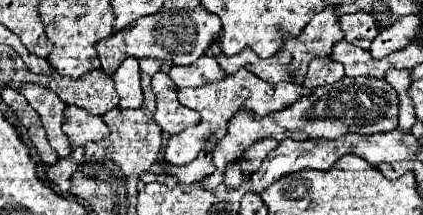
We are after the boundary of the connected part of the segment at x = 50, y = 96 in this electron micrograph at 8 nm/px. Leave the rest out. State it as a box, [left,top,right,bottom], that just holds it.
[24,83,70,157]

